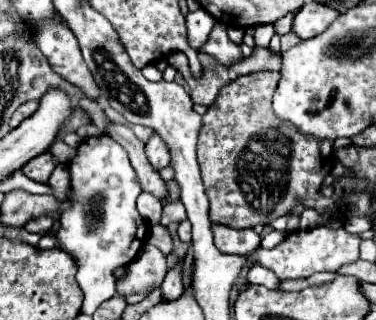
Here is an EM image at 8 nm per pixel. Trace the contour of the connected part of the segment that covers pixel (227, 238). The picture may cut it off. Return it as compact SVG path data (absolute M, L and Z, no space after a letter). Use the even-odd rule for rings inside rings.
M214 225L214 245L222 253L246 255L260 247L260 235L254 229L230 229L224 225Z

